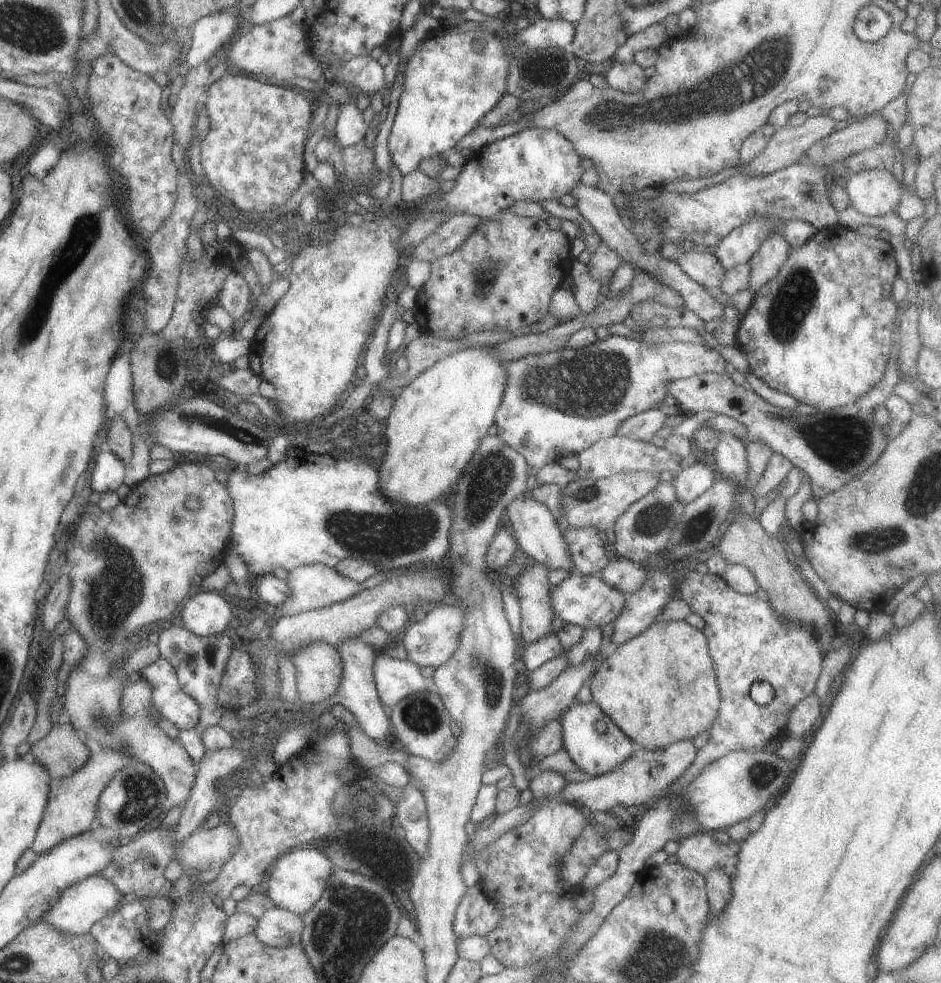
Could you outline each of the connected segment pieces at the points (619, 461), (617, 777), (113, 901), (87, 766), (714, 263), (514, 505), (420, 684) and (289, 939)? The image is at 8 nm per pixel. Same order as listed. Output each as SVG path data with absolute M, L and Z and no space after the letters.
M609 435L596 440L587 448L578 453L578 466L575 468L574 476L569 483L579 479L600 479L625 471L655 471L662 470L679 471L679 460L669 454L664 447L657 448L648 441L634 441L633 439Z
M681 739L667 747L649 750L637 747L632 756L604 775L589 777L584 781L567 783L560 788L558 798L566 803L577 803L590 812L612 812L616 806L639 806L655 799L675 779L679 778L696 757L696 748L690 740Z
M88 876L87 879L77 881L64 888L60 892L60 897L44 912L39 921L43 921L64 933L72 935L87 933L94 922L103 918L109 911L116 909L121 900L125 898L105 877Z
M102 748L88 756L88 759L69 776L51 779L48 784L48 801L35 831L35 836L28 846L36 855L48 851L66 838L88 830L91 820L96 816L97 799L105 785L117 771L129 765L130 756L112 748Z
M708 251L681 252L675 261L671 262L675 263L687 278L709 291L717 288L724 275L724 268Z
M515 497L506 506L504 518L514 530L517 546L528 556L529 560L542 564L550 569L568 570L573 573L574 566L571 562L564 538L556 525L552 514L544 504L533 500L531 497Z
M378 653L372 660L372 681L380 703L385 706L395 704L401 697L417 689L431 689L429 678L426 679L419 674L419 667L415 663Z
M273 907L257 918L252 933L261 944L283 948L300 942L303 927L300 915Z

